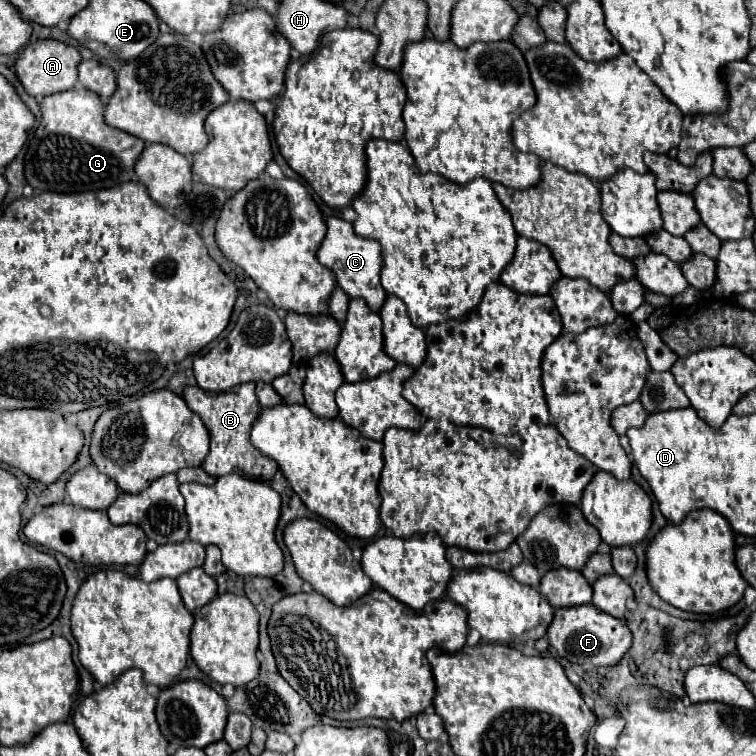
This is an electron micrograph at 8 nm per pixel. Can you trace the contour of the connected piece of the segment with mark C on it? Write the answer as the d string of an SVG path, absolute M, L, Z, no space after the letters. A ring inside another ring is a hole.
M331 216L327 218L327 234L321 242L321 250L317 252L317 260L335 274L339 288L343 288L349 298L365 298L371 310L377 310L377 312L381 310L381 306L385 304L387 292L381 286L383 258L381 258L381 246L375 240L365 240L357 236L353 230L353 224L345 222L343 218Z

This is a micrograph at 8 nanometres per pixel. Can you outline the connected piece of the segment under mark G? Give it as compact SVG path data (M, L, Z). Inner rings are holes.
M85 86L57 92L41 100L43 120L35 130L25 154L25 178L35 194L43 192L87 192L135 182L135 162L145 142L105 124L105 102L89 94Z

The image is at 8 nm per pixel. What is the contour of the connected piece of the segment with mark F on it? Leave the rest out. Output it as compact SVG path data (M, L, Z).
M593 604L555 610L555 618L547 630L547 638L561 658L577 664L605 666L605 668L619 664L619 660L627 654L627 650L633 644L631 630L625 626L625 622L597 610Z

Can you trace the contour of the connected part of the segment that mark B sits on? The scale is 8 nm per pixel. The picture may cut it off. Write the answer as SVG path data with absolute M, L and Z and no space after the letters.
M253 382L235 386L221 394L211 394L197 386L189 386L183 390L183 398L189 404L189 408L195 414L199 414L199 418L203 420L203 424L207 426L209 436L211 436L211 450L201 466L207 474L211 474L215 478L225 476L225 474L241 474L245 478L263 480L263 482L269 482L275 476L275 472L279 470L277 462L273 458L263 456L249 440L251 426L253 426L253 422L257 422L257 416L261 412L261 404L257 402Z

